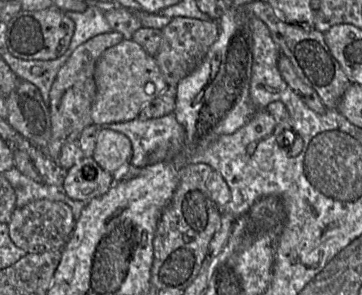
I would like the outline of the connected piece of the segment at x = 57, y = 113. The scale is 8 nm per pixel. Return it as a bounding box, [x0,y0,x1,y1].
[45,30,123,161]

